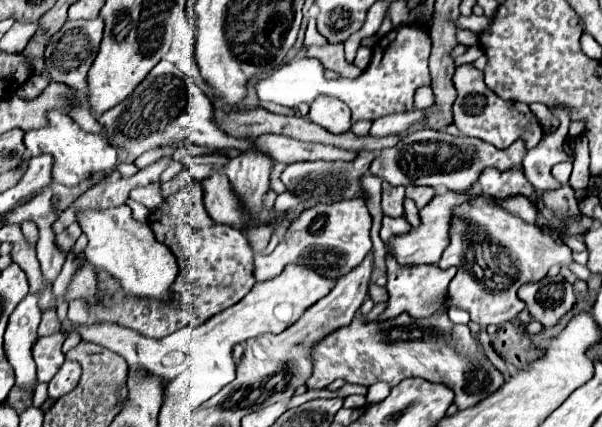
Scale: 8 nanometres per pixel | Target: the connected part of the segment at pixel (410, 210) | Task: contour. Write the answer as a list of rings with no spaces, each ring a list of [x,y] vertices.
[[[404,200],[404,216],[406,216],[406,220],[414,226],[414,228],[418,228],[420,226],[420,214],[418,214],[418,208],[416,208],[416,204],[414,204],[414,200]]]

